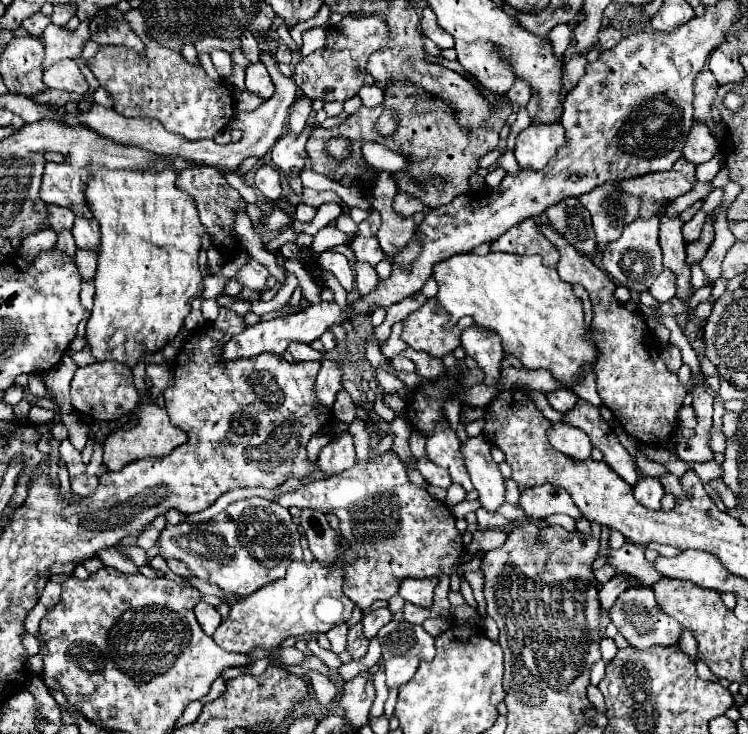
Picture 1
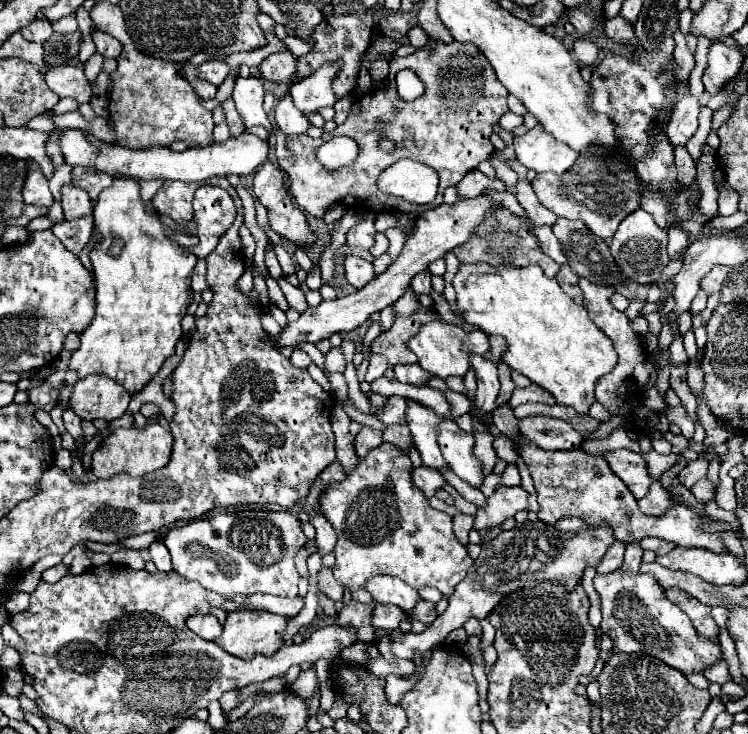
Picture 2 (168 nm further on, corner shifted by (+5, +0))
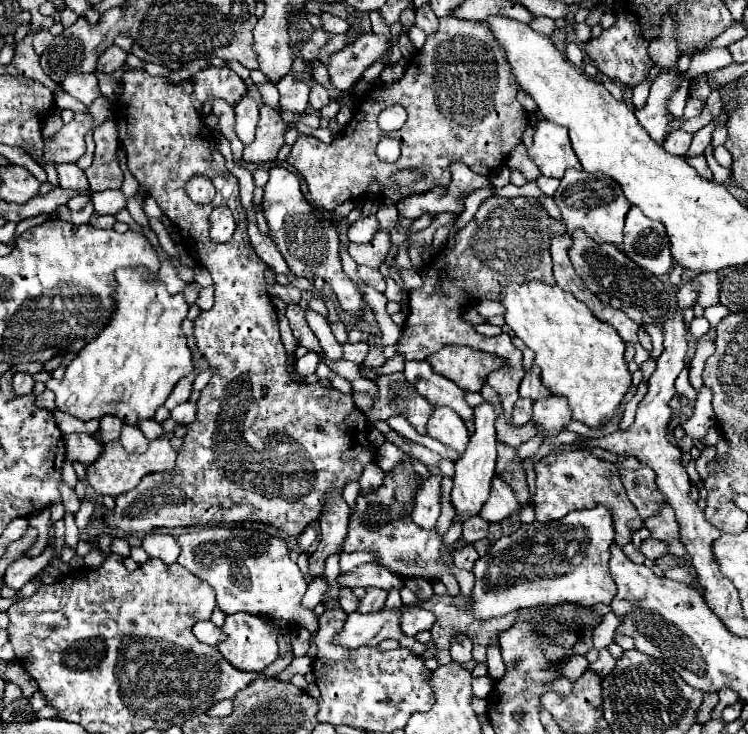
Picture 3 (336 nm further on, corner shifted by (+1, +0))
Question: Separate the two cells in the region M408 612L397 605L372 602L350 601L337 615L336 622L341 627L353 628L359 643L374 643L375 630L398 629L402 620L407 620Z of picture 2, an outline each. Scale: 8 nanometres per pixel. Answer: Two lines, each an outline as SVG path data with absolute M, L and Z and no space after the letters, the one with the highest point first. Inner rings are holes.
M352 600L339 611L336 622L341 627L353 628L359 643L374 643L376 629L370 624L373 609L374 602L365 604Z
M374 602L374 609L370 614L370 624L374 629L390 631L398 629L402 620L407 620L408 612L397 605Z

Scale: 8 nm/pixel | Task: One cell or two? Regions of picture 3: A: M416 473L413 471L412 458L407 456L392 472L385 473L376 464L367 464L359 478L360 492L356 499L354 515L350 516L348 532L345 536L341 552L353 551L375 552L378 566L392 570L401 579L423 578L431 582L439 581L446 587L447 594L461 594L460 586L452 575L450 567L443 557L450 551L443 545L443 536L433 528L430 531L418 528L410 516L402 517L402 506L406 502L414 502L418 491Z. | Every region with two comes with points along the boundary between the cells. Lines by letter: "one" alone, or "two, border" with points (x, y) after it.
A: two, border (387, 473), (376, 488), (360, 492)

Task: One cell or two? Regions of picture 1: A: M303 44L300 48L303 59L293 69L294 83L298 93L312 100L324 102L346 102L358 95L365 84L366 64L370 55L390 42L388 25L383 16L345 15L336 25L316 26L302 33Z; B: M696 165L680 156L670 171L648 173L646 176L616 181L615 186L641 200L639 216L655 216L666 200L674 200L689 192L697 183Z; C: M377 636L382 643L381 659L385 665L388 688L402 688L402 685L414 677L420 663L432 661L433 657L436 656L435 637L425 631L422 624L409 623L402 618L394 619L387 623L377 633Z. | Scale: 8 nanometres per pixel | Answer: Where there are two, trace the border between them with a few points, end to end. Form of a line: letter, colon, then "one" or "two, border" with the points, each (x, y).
A: two, border (326, 26), (325, 44), (303, 57)
B: one
C: one

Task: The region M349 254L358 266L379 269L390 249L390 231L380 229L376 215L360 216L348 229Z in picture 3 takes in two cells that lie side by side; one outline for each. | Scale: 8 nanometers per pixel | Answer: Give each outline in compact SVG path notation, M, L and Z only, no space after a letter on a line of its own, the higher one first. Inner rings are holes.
M376 215L360 216L348 229L349 241L357 244L369 243L379 228Z
M379 228L369 243L351 242L348 244L349 254L358 263L358 266L367 266L378 270L383 265L391 245L389 232Z

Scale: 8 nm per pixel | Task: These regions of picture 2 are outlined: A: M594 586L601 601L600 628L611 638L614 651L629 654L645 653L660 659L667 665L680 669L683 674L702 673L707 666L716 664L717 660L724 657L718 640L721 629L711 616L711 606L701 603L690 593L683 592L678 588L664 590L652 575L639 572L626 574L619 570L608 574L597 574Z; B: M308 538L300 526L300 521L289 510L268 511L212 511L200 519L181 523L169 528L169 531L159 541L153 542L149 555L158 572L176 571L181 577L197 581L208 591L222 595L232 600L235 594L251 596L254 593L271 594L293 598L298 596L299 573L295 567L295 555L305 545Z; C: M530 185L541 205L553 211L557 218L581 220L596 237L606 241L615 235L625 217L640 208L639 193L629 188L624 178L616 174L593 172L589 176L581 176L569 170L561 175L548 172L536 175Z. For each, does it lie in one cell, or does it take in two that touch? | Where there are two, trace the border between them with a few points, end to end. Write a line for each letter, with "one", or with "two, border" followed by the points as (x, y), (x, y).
A: two, border (664, 590), (663, 595), (686, 614), (692, 627), (700, 636), (717, 640)
B: two, border (160, 539), (168, 550), (173, 569)
C: one

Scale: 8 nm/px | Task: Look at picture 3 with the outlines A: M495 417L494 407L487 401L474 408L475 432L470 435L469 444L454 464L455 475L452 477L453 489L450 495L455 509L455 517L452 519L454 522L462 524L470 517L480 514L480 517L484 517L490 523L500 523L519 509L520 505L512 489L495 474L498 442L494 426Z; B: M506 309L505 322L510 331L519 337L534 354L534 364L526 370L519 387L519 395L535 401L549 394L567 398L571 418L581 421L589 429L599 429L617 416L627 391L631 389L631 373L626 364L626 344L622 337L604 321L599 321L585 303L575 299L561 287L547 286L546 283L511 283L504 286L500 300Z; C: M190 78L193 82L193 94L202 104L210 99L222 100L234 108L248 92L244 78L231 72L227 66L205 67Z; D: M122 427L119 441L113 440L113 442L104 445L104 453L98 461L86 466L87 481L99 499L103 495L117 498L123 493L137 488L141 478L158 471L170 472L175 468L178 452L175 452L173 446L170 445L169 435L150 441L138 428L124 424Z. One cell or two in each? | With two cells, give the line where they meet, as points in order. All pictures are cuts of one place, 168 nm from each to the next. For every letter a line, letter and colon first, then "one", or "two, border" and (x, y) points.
A: two, border (495, 476), (491, 479), (488, 496), (479, 509), (480, 513)
B: two, border (534, 364), (539, 367), (540, 379), (550, 393)
C: one
D: two, border (119, 441), (118, 443), (121, 447), (130, 455), (144, 452), (150, 441)

